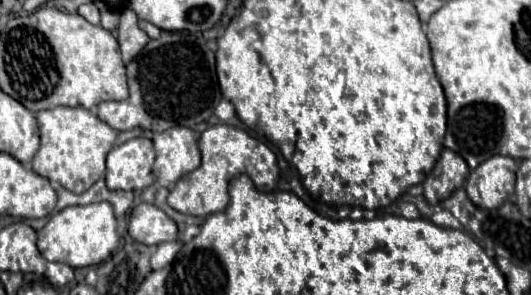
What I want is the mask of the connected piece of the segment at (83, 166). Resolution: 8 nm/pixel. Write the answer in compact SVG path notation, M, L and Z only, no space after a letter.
M57 106L37 112L31 110L31 114L37 120L40 135L39 152L33 158L33 170L37 174L49 178L51 182L59 182L75 194L85 192L93 186L93 182L97 182L97 178L105 176L105 158L117 138L117 132L109 124L101 122L83 106Z

